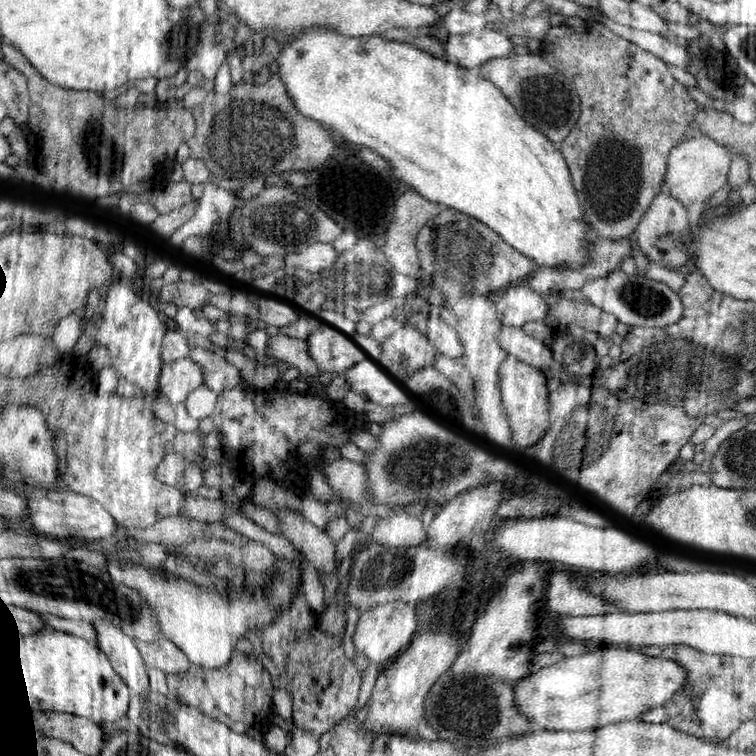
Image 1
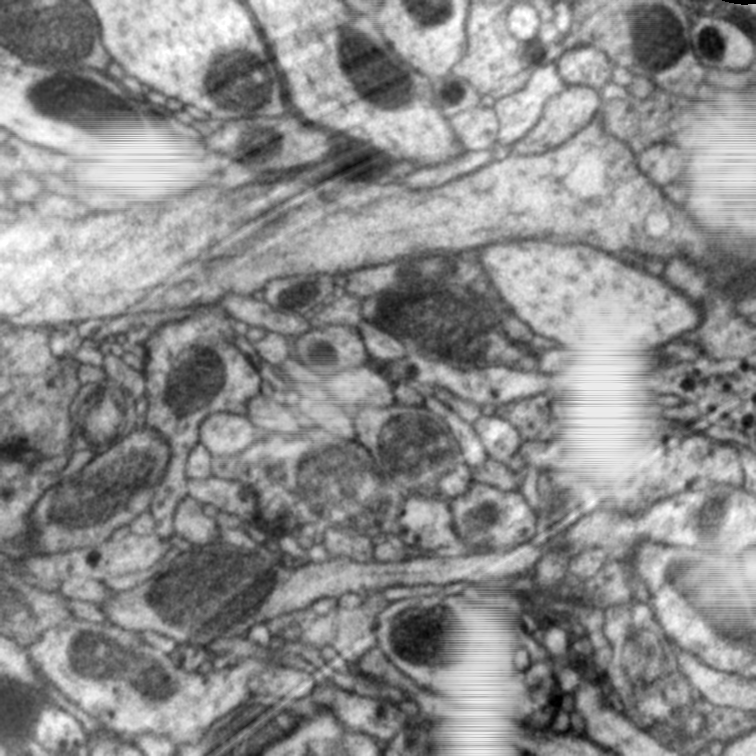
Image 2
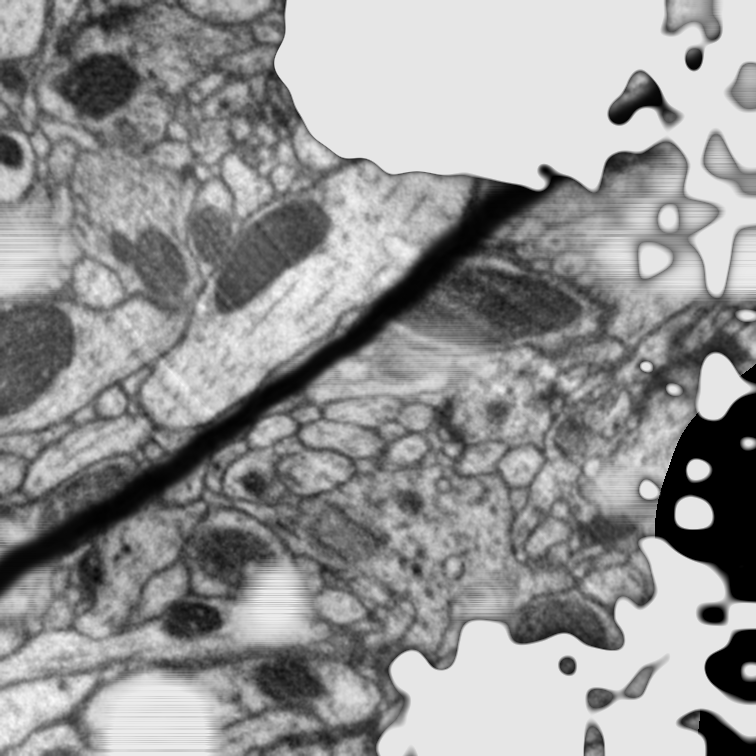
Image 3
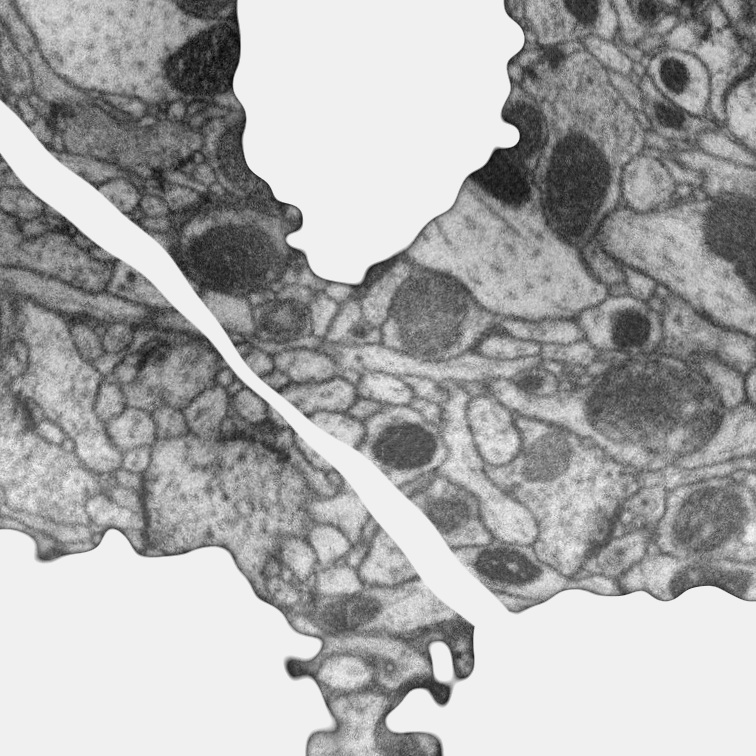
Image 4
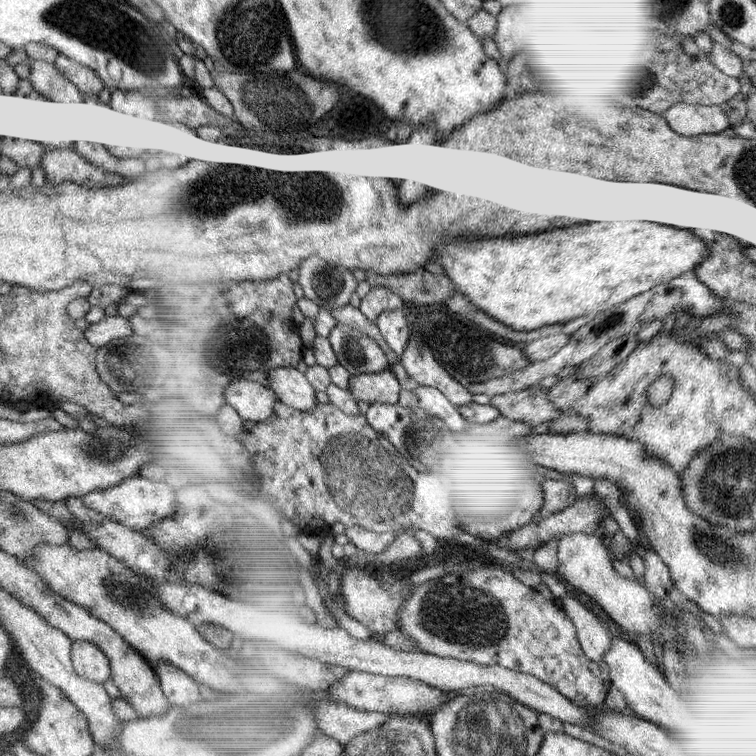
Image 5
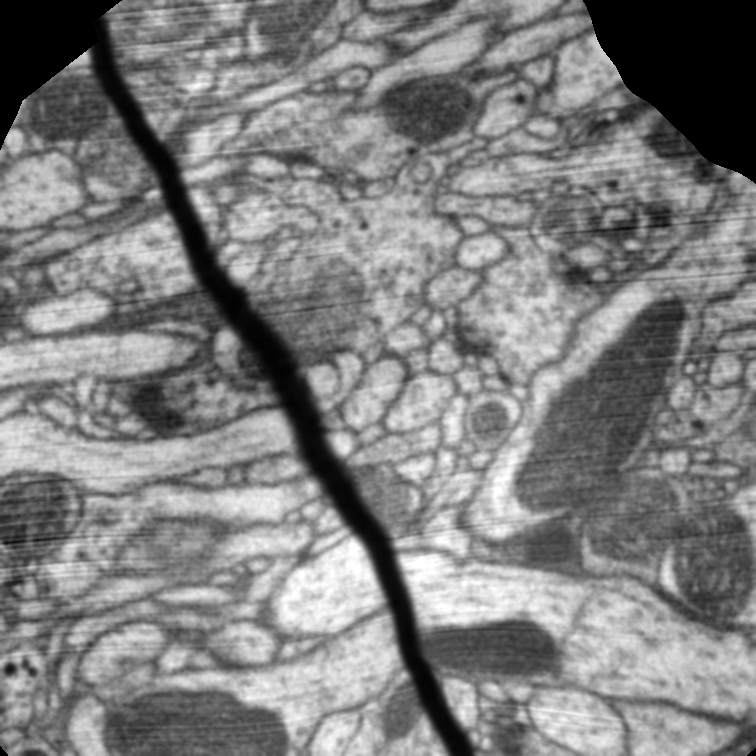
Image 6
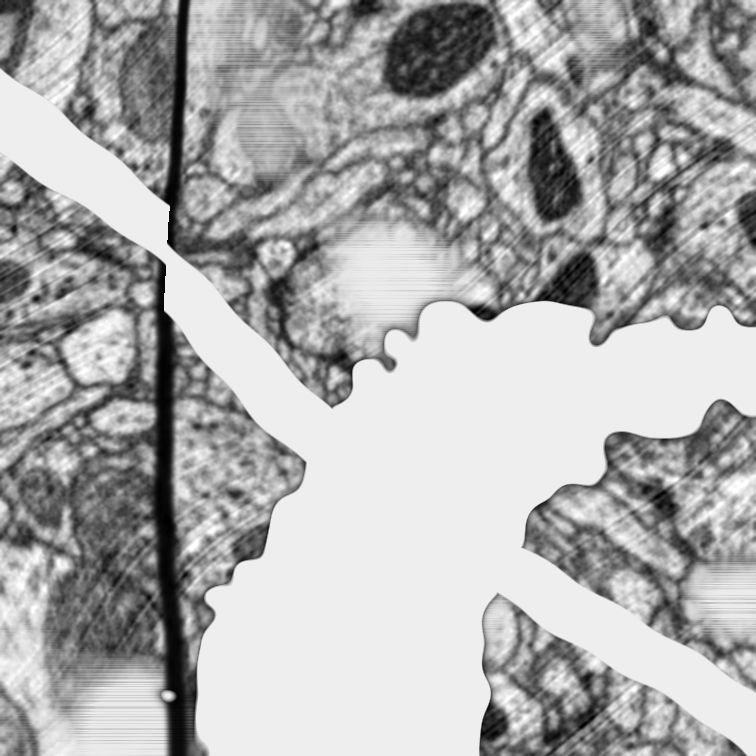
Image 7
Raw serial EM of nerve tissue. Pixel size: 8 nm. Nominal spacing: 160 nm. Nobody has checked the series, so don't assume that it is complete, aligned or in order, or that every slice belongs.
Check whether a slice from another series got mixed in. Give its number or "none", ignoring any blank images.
7

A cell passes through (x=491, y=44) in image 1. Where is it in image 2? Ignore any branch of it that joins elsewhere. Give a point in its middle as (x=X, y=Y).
(x=520, y=111)

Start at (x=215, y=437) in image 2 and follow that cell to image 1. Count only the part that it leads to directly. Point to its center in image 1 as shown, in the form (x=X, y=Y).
(x=177, y=380)

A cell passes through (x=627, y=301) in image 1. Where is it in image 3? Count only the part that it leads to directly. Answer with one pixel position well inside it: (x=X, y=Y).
(x=100, y=439)

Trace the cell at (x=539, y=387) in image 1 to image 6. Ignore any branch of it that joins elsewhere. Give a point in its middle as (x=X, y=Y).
(x=16, y=443)

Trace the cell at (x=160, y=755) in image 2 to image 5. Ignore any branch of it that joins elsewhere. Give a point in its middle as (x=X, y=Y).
(x=181, y=689)

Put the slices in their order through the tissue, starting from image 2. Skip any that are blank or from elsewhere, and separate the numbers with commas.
2, 5, 6, 3, 4, 1

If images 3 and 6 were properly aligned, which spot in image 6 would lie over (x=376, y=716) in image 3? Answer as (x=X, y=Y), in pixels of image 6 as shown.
(x=216, y=170)

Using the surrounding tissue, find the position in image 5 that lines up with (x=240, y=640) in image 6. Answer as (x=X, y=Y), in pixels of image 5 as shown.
(x=693, y=260)

